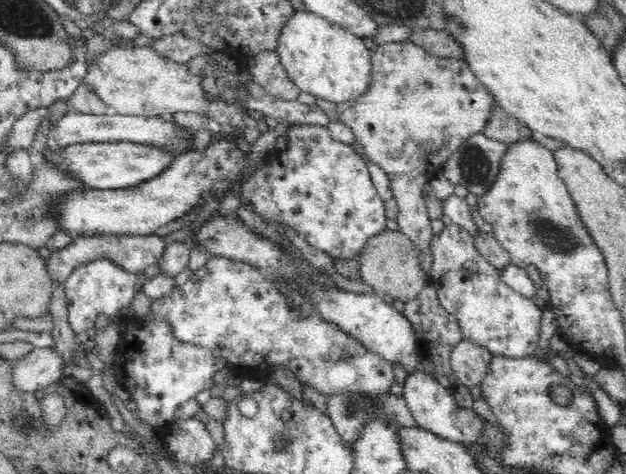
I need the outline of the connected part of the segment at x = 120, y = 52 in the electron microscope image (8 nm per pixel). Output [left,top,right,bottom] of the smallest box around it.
[83,46,244,128]

